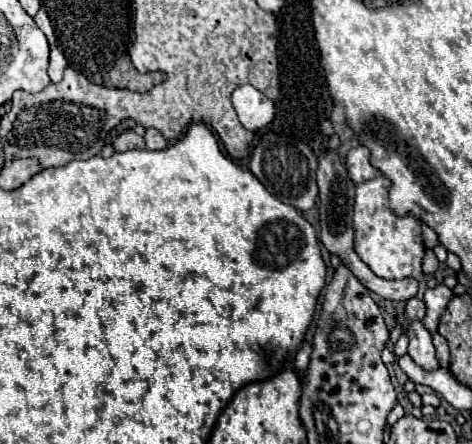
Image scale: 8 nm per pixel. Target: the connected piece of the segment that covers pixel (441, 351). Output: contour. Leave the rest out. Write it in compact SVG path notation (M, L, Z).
M436 331L432 335L432 341L434 341L434 347L436 347L436 357L440 361L442 367L448 367L448 361L450 361L450 351L448 351L448 343L444 341L444 337Z

